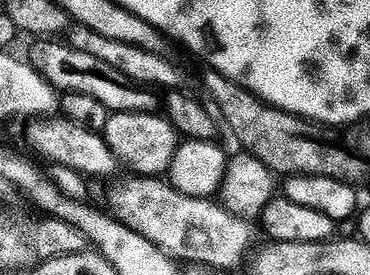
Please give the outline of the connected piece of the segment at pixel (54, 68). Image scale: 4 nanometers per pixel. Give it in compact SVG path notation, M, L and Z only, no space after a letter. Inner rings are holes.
M35 41L32 44L29 62L55 88L56 92L72 91L97 97L97 101L101 101L101 105L105 105L113 113L116 111L151 113L156 110L154 90L144 89L117 69L110 67L105 61L97 61L97 57L89 57L89 53L81 53L63 41Z

